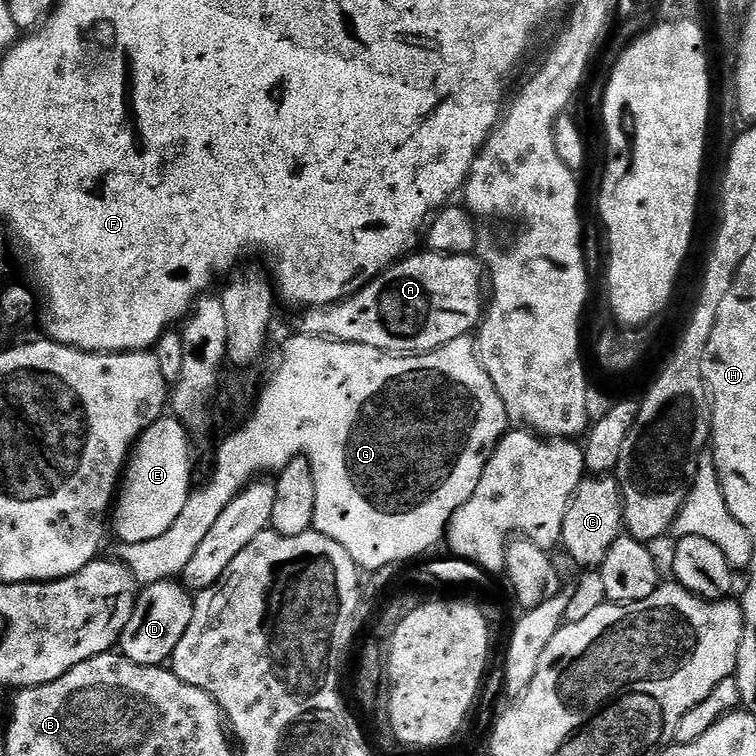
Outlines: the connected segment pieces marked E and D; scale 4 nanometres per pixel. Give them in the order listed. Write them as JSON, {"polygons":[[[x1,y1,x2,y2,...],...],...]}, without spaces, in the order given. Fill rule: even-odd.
{"polygons":[[[161,418,141,434,128,458,110,516,111,531,120,544,150,542,174,526,174,518,182,514,182,506,194,491,192,447,187,430,175,418]],[[171,579,149,584,141,591,134,614,126,622,126,630,122,630,119,651,138,666,167,665,178,642,182,642,182,634,186,634,186,626,190,626,190,618,194,618,194,596,183,583]]]}

